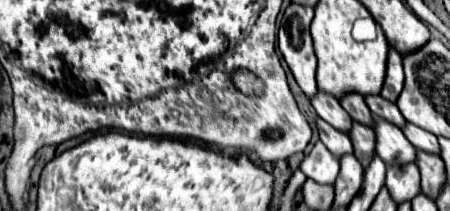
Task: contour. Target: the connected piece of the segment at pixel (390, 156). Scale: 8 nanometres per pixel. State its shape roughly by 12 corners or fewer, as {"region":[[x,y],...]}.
{"region":[[374,119],[384,163],[414,161],[416,149],[384,119]]}

